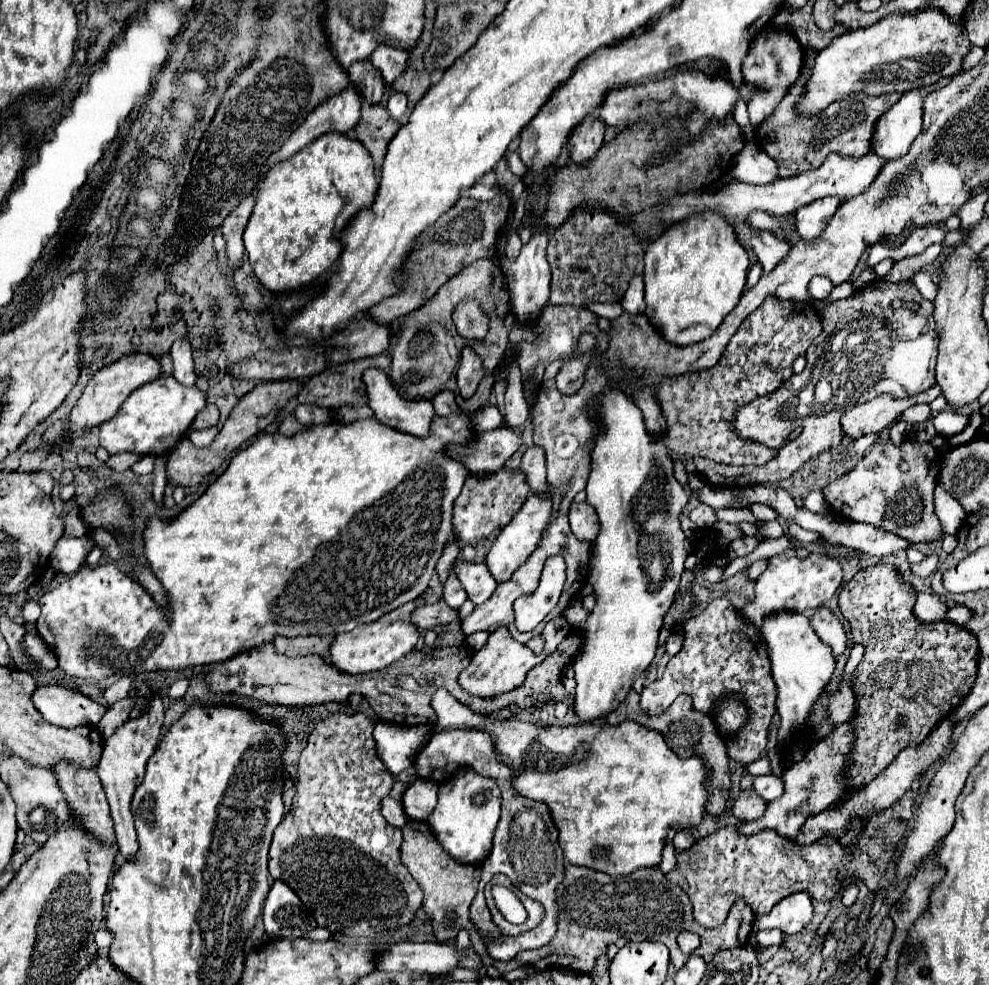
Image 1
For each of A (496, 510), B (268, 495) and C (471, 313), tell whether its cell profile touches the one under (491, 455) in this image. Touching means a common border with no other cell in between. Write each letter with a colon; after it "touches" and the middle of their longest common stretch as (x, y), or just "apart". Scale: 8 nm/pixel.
A: touches (496, 471)
B: touches (460, 459)
C: apart

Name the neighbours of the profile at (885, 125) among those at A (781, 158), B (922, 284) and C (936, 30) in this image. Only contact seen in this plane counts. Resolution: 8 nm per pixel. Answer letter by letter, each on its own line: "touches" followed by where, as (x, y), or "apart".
A: touches (880, 118)
B: apart
C: touches (909, 90)

